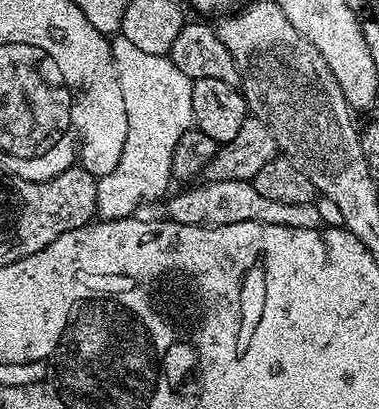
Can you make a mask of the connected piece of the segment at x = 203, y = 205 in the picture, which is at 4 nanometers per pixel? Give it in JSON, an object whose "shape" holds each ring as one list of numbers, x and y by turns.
{"shape":[[206,181,198,184,183,188,186,189,183,193,176,194,174,198,171,196,165,202,165,216,169,220,185,225,204,226,259,221,265,225,287,225,293,229,316,229,322,225,317,204,276,203,276,199,260,195,260,191,256,191,254,184,249,181]]}

